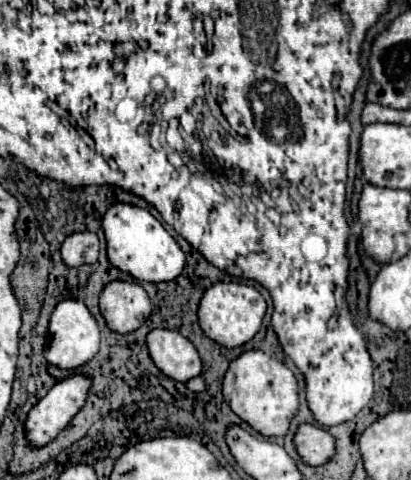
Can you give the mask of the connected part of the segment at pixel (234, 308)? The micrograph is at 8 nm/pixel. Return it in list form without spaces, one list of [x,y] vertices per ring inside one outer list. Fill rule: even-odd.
[[[220,281],[204,291],[198,305],[198,323],[204,335],[208,335],[212,341],[224,347],[240,347],[258,333],[264,313],[266,313],[266,301],[254,287],[244,283]]]

